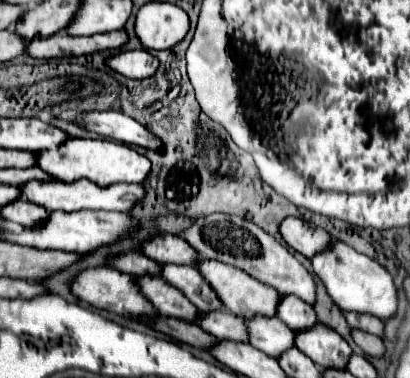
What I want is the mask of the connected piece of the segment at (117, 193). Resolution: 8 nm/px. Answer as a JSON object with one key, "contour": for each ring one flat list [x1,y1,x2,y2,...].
{"contour":[[76,180,76,182,28,182,22,188,22,198,44,206,48,212,62,210,62,212,74,212,74,210,114,210,114,212,130,212,138,202,144,198,142,184,110,184,106,188,100,188,98,184,90,180]]}

